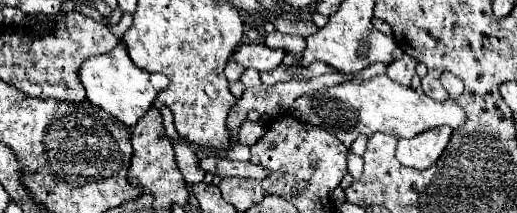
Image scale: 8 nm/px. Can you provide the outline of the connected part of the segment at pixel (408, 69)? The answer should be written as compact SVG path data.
M404 55L400 61L394 61L388 65L386 75L390 75L390 79L402 83L402 85L410 85L410 79L414 77L414 69L416 69L416 61L408 55Z

